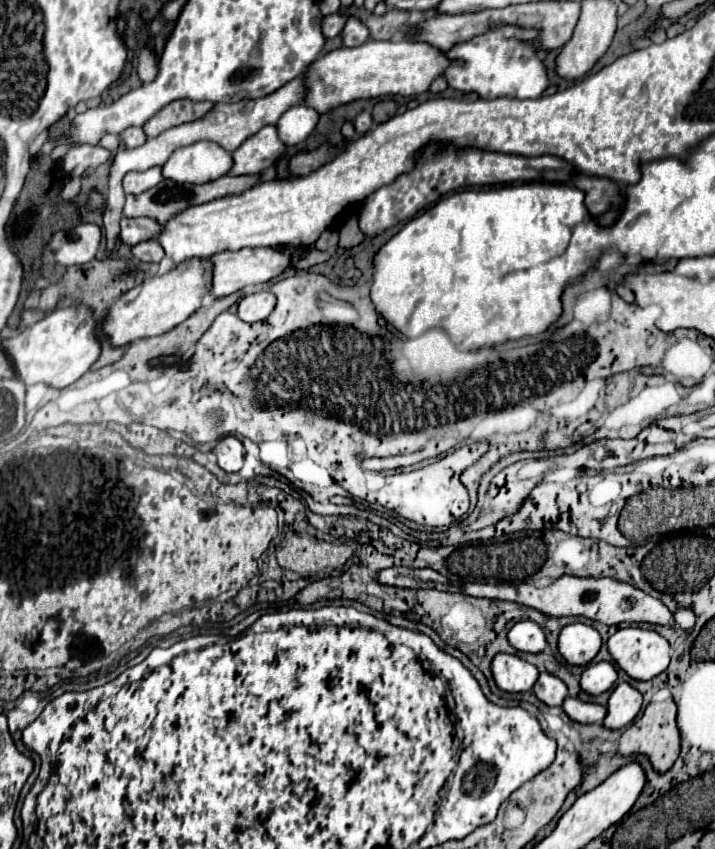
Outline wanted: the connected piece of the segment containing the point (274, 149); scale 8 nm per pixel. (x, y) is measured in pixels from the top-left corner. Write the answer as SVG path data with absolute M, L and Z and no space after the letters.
M268 125L260 129L256 135L248 137L236 151L234 151L234 167L230 175L254 175L274 165L276 159L286 151L286 145L278 139L276 127Z

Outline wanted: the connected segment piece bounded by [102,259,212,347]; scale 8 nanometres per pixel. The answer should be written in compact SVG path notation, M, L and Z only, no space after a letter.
M186 259L178 263L170 273L162 277L148 277L138 287L124 293L124 297L108 309L102 329L110 337L114 347L122 347L142 337L162 335L186 321L198 307L200 299L212 291L212 261L210 259Z

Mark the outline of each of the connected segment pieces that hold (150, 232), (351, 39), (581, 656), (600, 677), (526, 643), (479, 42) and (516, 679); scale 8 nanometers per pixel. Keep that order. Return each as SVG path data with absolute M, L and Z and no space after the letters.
M124 217L120 221L120 239L126 245L138 245L142 241L150 241L156 239L156 235L160 235L160 231L164 231L164 225L160 225L156 219L148 219L148 217L140 217L140 219L128 219Z
M350 17L346 21L344 31L342 31L342 39L344 39L346 47L356 47L356 45L362 45L370 39L370 31L362 21L358 21L356 17Z
M584 623L566 625L558 637L558 651L570 665L588 665L600 651L600 645L600 633Z
M610 663L588 665L582 673L580 687L590 695L600 695L616 683L616 669Z
M520 621L508 631L508 643L516 651L540 653L546 649L544 631L534 621Z
M506 25L502 29L492 29L472 41L460 43L448 51L450 59L462 59L464 67L446 69L446 81L452 89L464 93L478 93L482 99L536 99L548 87L548 75L544 63L536 57L536 49L524 45L524 41L534 39L538 33L534 29L518 29L514 25Z
M498 653L492 661L492 675L502 691L522 693L522 691L532 691L538 679L538 669L516 655Z

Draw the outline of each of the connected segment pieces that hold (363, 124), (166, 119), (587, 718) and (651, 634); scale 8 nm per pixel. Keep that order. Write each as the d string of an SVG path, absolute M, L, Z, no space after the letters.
M362 111L362 113L354 119L354 129L356 129L356 133L358 133L358 135L366 133L368 129L372 129L372 125L374 125L372 115L370 115L370 113L366 113L366 111Z
M188 99L170 103L168 107L164 107L162 111L158 111L146 125L144 125L144 133L148 137L156 137L162 131L182 125L182 123L190 123L190 121L198 121L202 119L214 105L208 101L200 101L200 103L192 103Z
M568 697L562 705L562 709L566 711L566 715L578 723L602 723L604 715L608 713L604 705L596 705L596 703L584 703L580 699L572 699Z
M618 629L608 639L608 651L620 669L638 681L660 675L670 663L668 641L652 629Z

